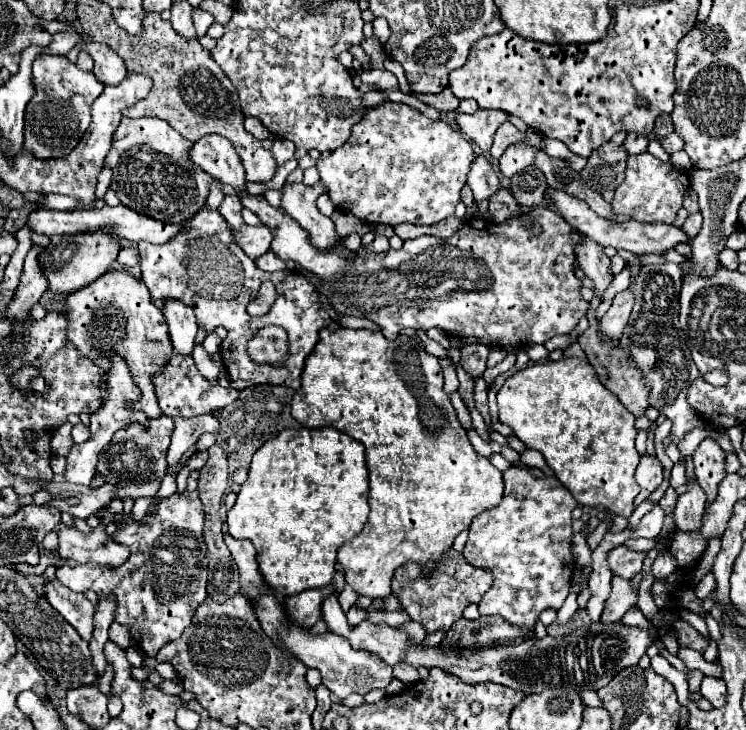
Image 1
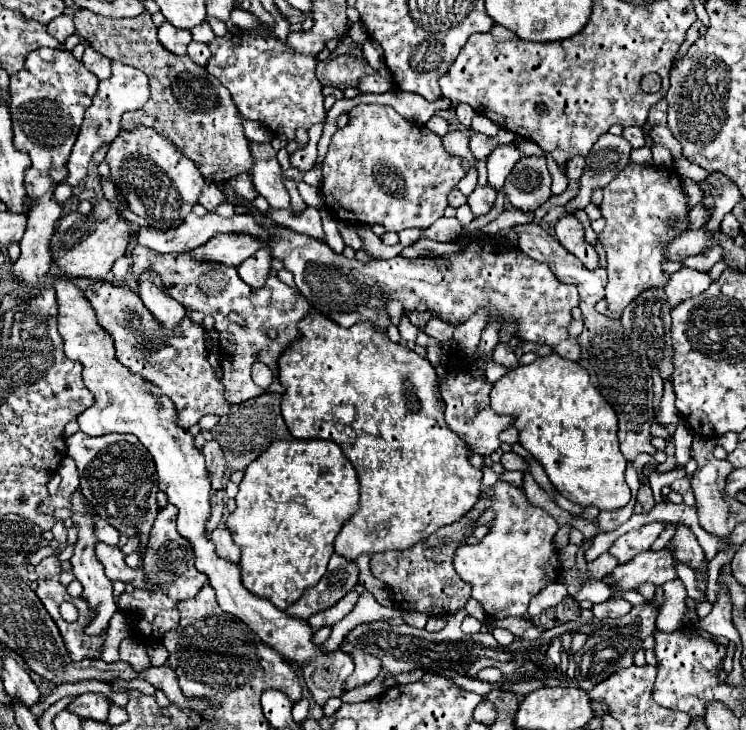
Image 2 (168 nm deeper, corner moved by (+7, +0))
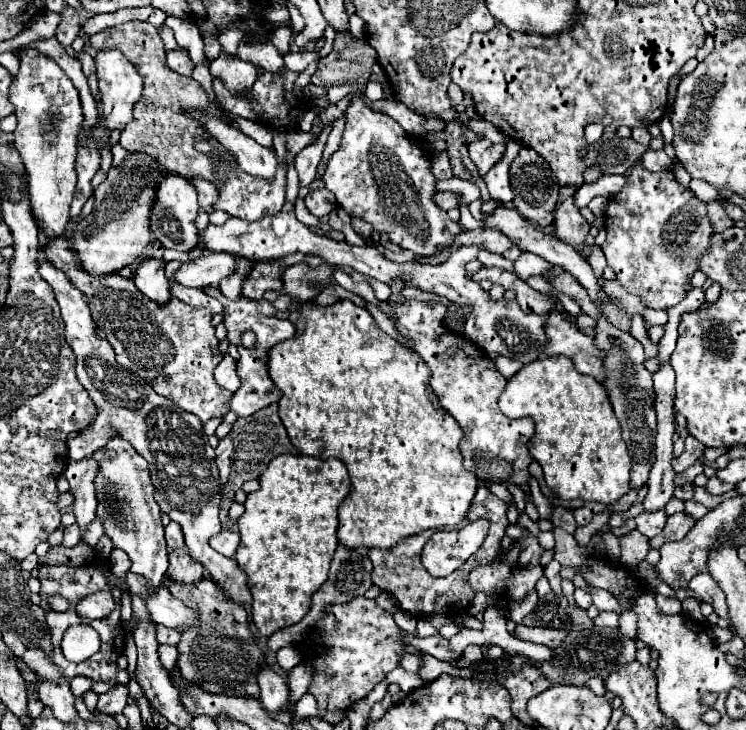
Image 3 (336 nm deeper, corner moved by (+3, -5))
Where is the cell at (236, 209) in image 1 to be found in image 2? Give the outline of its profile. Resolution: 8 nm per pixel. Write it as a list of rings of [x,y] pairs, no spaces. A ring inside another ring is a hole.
[[[208,183],[208,185],[202,189],[202,195],[200,195],[200,199],[198,199],[198,203],[204,205],[208,211],[212,211],[214,207],[218,207],[222,201],[224,201],[222,191],[220,191],[214,183]]]

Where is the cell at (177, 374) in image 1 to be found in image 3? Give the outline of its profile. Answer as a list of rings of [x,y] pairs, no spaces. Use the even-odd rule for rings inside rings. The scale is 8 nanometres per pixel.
[[[40,234],[40,246],[46,250],[48,260],[88,296],[92,318],[100,328],[100,336],[108,338],[120,366],[136,372],[158,394],[170,398],[178,408],[196,414],[202,424],[212,418],[220,418],[230,410],[228,400],[232,398],[232,392],[222,390],[212,374],[222,360],[222,354],[210,324],[210,310],[192,308],[176,298],[172,298],[166,306],[158,306],[146,298],[132,280],[122,278],[120,274],[94,278],[76,264],[72,258],[70,242],[64,238],[48,242]]]

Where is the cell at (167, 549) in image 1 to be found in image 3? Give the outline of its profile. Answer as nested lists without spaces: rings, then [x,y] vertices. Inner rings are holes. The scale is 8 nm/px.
[[[170,522],[166,528],[166,542],[170,550],[170,570],[166,570],[166,580],[194,584],[204,578],[204,568],[194,562],[184,546],[182,528],[176,522]]]

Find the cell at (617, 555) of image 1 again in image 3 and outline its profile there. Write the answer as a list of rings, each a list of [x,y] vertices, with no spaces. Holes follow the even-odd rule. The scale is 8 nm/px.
[[[686,514],[668,516],[668,522],[666,522],[662,534],[650,538],[650,548],[660,548],[662,544],[672,542],[672,540],[682,540],[692,526],[694,526],[694,520],[690,516],[686,516]]]

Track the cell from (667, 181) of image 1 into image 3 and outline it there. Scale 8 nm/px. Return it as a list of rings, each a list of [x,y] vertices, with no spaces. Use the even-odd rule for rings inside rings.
[[[634,166],[626,178],[626,186],[610,200],[606,208],[606,232],[608,238],[602,244],[608,266],[616,272],[616,280],[632,294],[642,298],[648,308],[670,308],[678,304],[690,290],[690,278],[696,272],[696,260],[706,252],[712,232],[712,224],[706,218],[706,204],[696,198],[692,190],[678,184],[672,170],[648,172],[642,166]]]

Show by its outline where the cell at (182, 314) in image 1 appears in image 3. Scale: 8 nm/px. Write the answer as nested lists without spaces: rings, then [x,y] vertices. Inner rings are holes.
[[[146,258],[134,274],[134,284],[150,300],[160,302],[160,306],[172,298],[170,288],[168,288],[168,278],[164,276],[164,262],[162,260]]]

